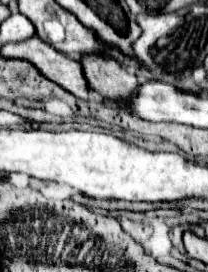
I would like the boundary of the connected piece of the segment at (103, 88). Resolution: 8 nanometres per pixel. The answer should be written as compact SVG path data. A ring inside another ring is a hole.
M88 53L80 57L80 65L90 89L106 99L120 101L120 97L128 97L138 87L136 77L128 69L122 69L112 57Z

